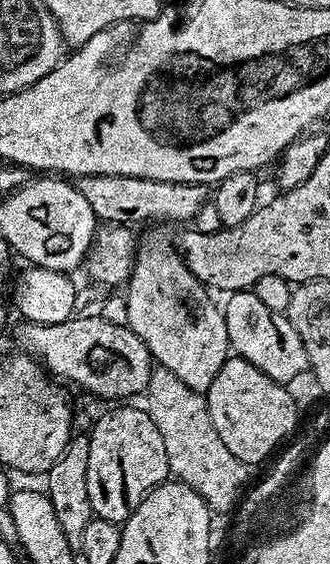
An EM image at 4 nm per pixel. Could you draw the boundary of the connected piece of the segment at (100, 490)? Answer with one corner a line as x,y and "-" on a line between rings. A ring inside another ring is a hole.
122,403
107,408
110,410
95,423
94,430
88,433
88,499
92,503
92,511
95,517
119,523
125,523
136,511
136,507
140,507
144,498
171,476
168,451
164,451
164,439
160,439
156,423
145,408
133,409
130,405
133,404

